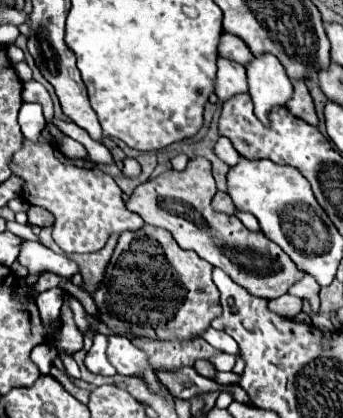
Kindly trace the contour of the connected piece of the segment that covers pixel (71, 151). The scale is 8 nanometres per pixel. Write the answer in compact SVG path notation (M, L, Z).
M64 137L60 143L58 143L58 149L70 157L70 159L86 159L86 149L82 143L70 139L70 137Z

